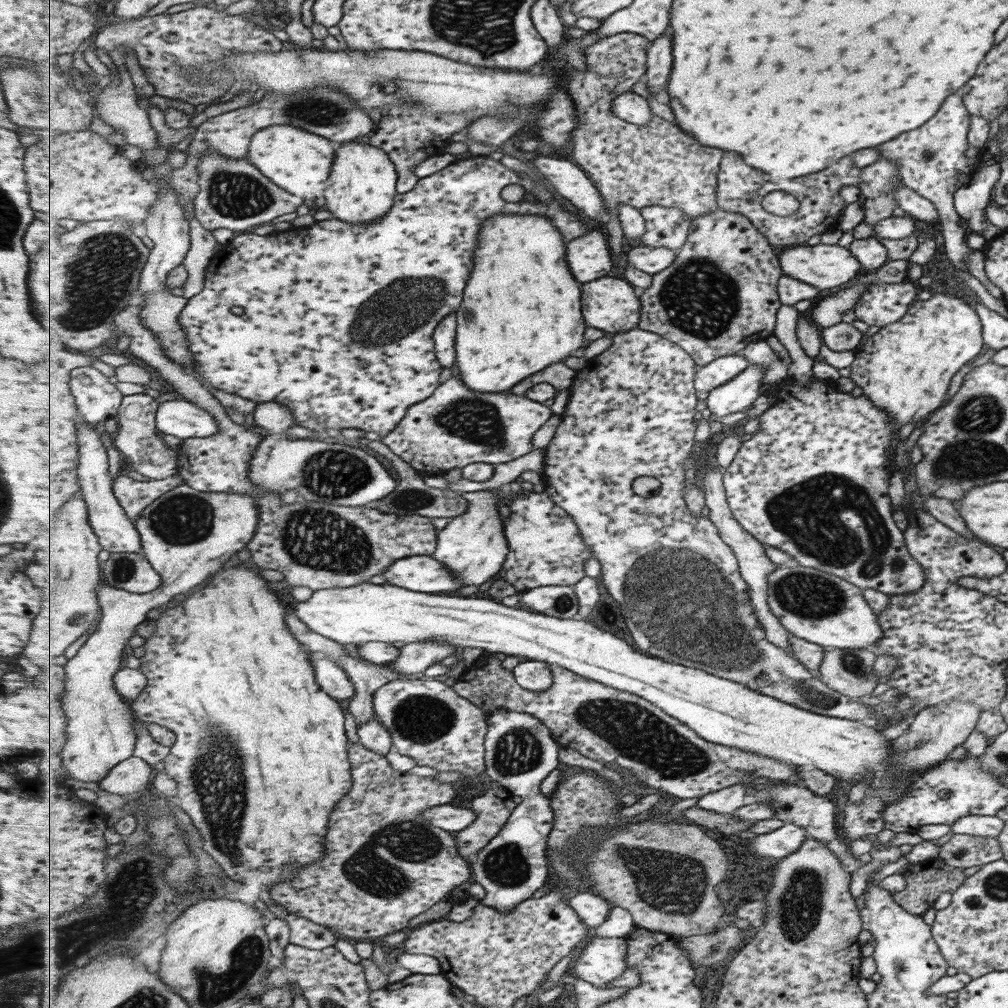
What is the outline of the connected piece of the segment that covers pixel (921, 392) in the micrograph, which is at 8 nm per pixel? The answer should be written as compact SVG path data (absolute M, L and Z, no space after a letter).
M931 294L925 301L913 301L901 319L880 328L865 343L854 348L849 380L861 388L861 394L871 400L875 408L885 410L896 430L909 422L919 425L933 410L943 406L951 376L980 354L982 344L980 320L967 303L948 294Z

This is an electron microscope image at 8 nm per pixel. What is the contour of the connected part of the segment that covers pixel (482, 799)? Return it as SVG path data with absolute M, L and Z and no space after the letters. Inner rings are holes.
M502 786L489 789L471 802L471 810L478 816L471 826L457 833L459 854L465 860L475 860L477 854L507 825L518 807L514 798L515 795Z

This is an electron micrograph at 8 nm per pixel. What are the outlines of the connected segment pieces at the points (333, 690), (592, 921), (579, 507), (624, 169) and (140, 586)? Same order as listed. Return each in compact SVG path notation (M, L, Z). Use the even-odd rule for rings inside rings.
M312 653L310 656L319 687L335 700L344 704L348 703L356 694L356 687L349 679L347 672L329 658L319 659Z
M577 892L569 899L571 907L579 913L579 916L590 927L599 928L607 918L612 909L612 904L601 895L593 892Z
M635 328L631 331L614 334L613 346L607 348L603 354L587 361L587 364L580 369L575 376L571 386L571 400L567 404L567 410L561 416L561 422L557 427L555 434L546 446L547 451L546 470L543 475L547 477L545 490L551 495L551 499L559 506L563 507L569 515L573 516L575 523L578 524L578 530L583 533L583 541L593 550L593 556L601 561L603 567L602 582L611 596L615 596L623 608L625 622L634 638L636 648L642 653L648 653L652 657L661 657L663 660L671 661L675 664L687 665L688 668L697 668L707 673L715 673L716 676L733 680L738 684L746 685L748 688L757 692L765 693L766 696L774 697L777 700L786 701L788 704L797 705L798 708L807 709L810 712L818 713L822 716L839 717L845 720L867 720L867 718L878 719L882 712L874 710L871 706L865 706L865 702L855 702L855 700L842 696L839 692L831 690L827 685L823 685L817 676L814 676L796 657L787 654L787 650L775 646L771 640L767 640L767 632L763 628L763 622L757 616L753 604L749 602L749 594L737 594L733 584L741 580L739 574L740 566L737 564L737 556L729 544L723 540L719 528L713 524L710 516L693 516L689 510L686 500L685 471L682 468L687 457L691 455L691 450L695 448L695 430L697 430L697 402L699 402L695 379L699 372L699 365L694 357L681 348L675 341L667 340L666 337L655 332L643 331ZM639 476L653 476L661 480L661 494L649 500L641 500L633 492L633 482Z
M621 32L609 38L595 42L585 48L589 70L581 72L573 68L570 73L569 92L577 104L577 127L573 131L572 158L595 181L608 207L608 213L615 205L624 203L639 210L658 205L683 210L692 220L712 214L720 209L718 202L718 174L721 162L727 152L717 148L703 147L691 134L687 134L679 125L651 114L647 124L638 125L619 118L613 112L613 100L631 90L635 84L644 80L647 74L648 51L652 41L646 36Z
M110 553L109 559L102 565L102 576L109 582L109 586L121 589L126 594L147 595L163 585L163 576L144 553Z

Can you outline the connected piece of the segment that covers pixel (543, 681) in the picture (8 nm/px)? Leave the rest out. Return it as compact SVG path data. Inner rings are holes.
M545 661L519 662L512 671L517 683L532 692L546 692L554 686L554 673Z

